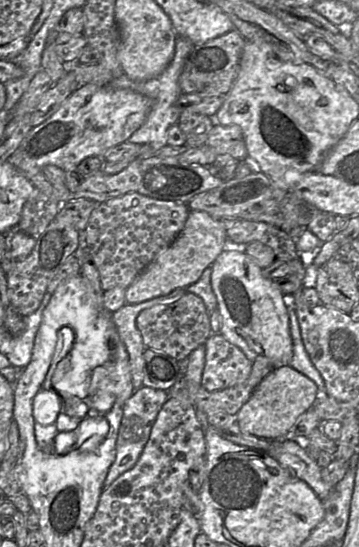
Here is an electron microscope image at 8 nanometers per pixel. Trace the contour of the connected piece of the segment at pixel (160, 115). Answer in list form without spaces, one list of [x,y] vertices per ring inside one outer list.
[[[177,36],[174,57],[159,76],[146,81],[134,81],[129,79],[126,74],[122,74],[109,82],[111,88],[130,89],[145,96],[150,101],[150,110],[145,121],[129,137],[129,142],[140,145],[149,144],[151,146],[163,146],[167,144],[167,130],[170,126],[178,122],[180,113],[182,112],[178,107],[178,98],[182,94],[178,80],[185,61],[193,47],[194,44],[187,38]]]

